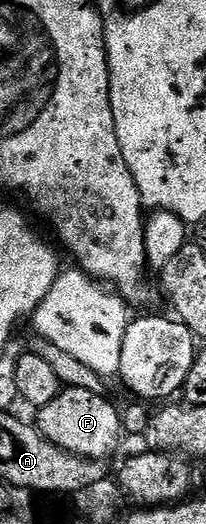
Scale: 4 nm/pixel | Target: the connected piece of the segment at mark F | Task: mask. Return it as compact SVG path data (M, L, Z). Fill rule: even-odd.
M68 387L60 390L59 395L53 397L53 401L49 401L49 405L38 408L39 420L37 420L37 426L40 433L49 441L53 441L53 445L57 445L74 455L80 455L86 459L110 460L110 455L119 447L119 435L122 436L124 430L120 408L115 408L105 396L106 394L103 393L89 393L89 389Z

